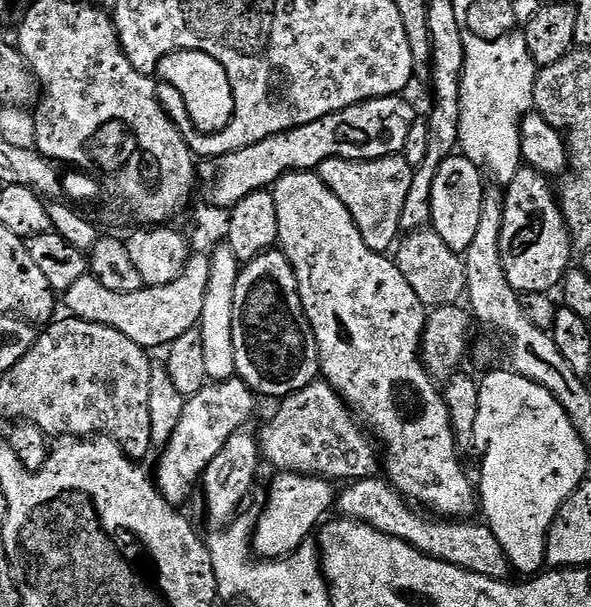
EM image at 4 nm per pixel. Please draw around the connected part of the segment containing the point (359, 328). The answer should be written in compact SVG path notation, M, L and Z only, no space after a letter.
M294 171L291 175L285 175L279 183L274 184L272 194L276 205L276 221L278 222L277 246L296 273L302 308L308 317L312 333L316 337L321 378L338 392L338 396L349 405L355 416L375 436L378 434L382 438L382 443L386 446L384 475L401 495L406 496L411 504L421 505L427 512L442 519L471 518L473 516L471 514L474 511L475 513L477 512L480 495L476 490L475 480L473 483L466 476L466 471L462 468L462 463L458 460L457 453L454 452L454 449L456 450L455 436L453 426L450 423L449 407L446 404L443 392L440 390L439 384L429 374L419 356L428 309L420 301L420 297L416 297L412 285L408 285L408 281L404 281L404 273L400 273L397 262L385 254L368 249L368 245L364 245L364 237L360 237L360 229L356 229L356 221L352 221L352 213L348 213L348 209L344 209L344 201L340 201L340 197L336 197L336 193L332 193L332 189L328 189L328 185L324 185L324 181L318 174L312 171Z

